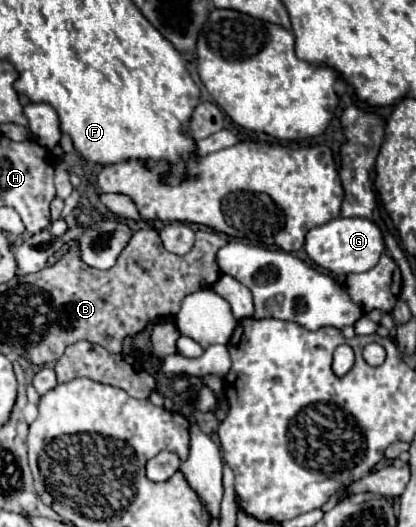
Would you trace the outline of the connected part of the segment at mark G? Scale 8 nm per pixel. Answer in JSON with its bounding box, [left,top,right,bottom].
[303,218,385,276]

